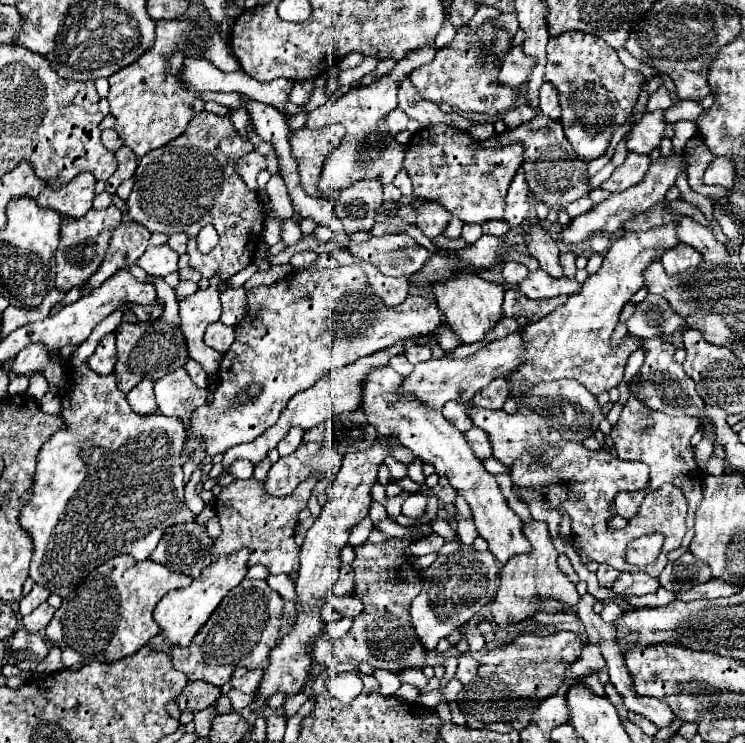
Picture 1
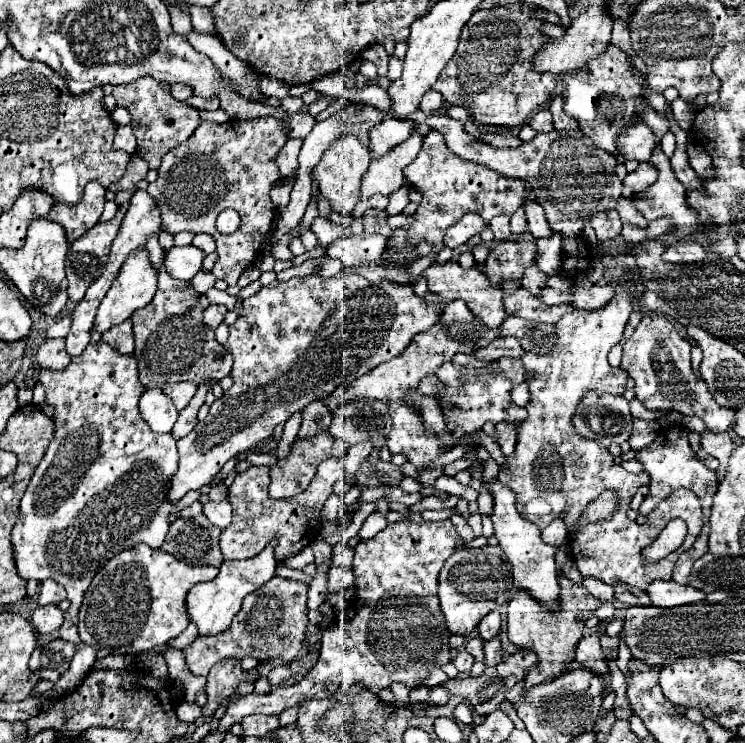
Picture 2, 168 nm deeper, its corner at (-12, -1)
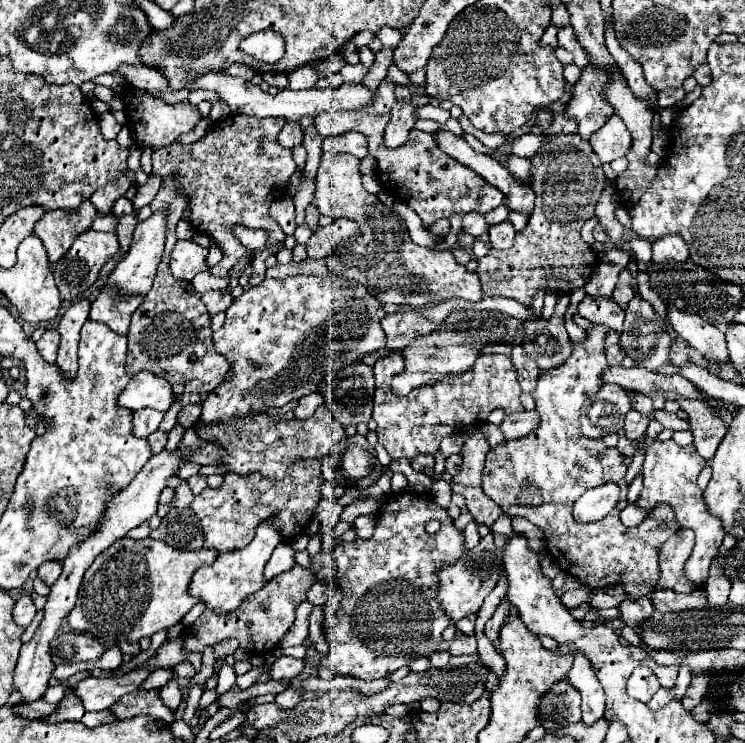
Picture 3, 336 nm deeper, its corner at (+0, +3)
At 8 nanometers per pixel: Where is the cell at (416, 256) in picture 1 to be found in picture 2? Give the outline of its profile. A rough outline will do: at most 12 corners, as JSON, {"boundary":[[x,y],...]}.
{"boundary":[[350,235],[326,247],[344,267],[376,261],[386,251],[382,235]]}

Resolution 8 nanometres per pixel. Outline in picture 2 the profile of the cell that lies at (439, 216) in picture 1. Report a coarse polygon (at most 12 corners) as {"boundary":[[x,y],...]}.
{"boundary":[[466,213],[448,229],[444,243],[456,249],[480,235],[488,223],[476,213]]}

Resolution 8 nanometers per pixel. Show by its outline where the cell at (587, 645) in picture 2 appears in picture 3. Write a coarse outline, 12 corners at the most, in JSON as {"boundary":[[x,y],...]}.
{"boundary":[[574,653],[568,681],[582,693],[582,721],[604,715],[606,697],[584,653]]}

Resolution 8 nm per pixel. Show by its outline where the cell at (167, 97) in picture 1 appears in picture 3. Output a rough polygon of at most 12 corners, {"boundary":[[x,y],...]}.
{"boundary":[[124,89],[140,149],[172,145],[202,119],[196,105]]}

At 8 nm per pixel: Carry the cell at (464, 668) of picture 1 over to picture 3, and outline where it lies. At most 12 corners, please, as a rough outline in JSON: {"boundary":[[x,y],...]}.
{"boundary":[[508,599],[498,605],[496,613],[484,627],[492,643],[498,641],[510,603]]}

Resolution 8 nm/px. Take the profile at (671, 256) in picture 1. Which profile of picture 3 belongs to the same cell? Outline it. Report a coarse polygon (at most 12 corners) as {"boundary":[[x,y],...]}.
{"boundary":[[680,235],[652,243],[652,261],[674,265],[688,259],[688,245]]}

